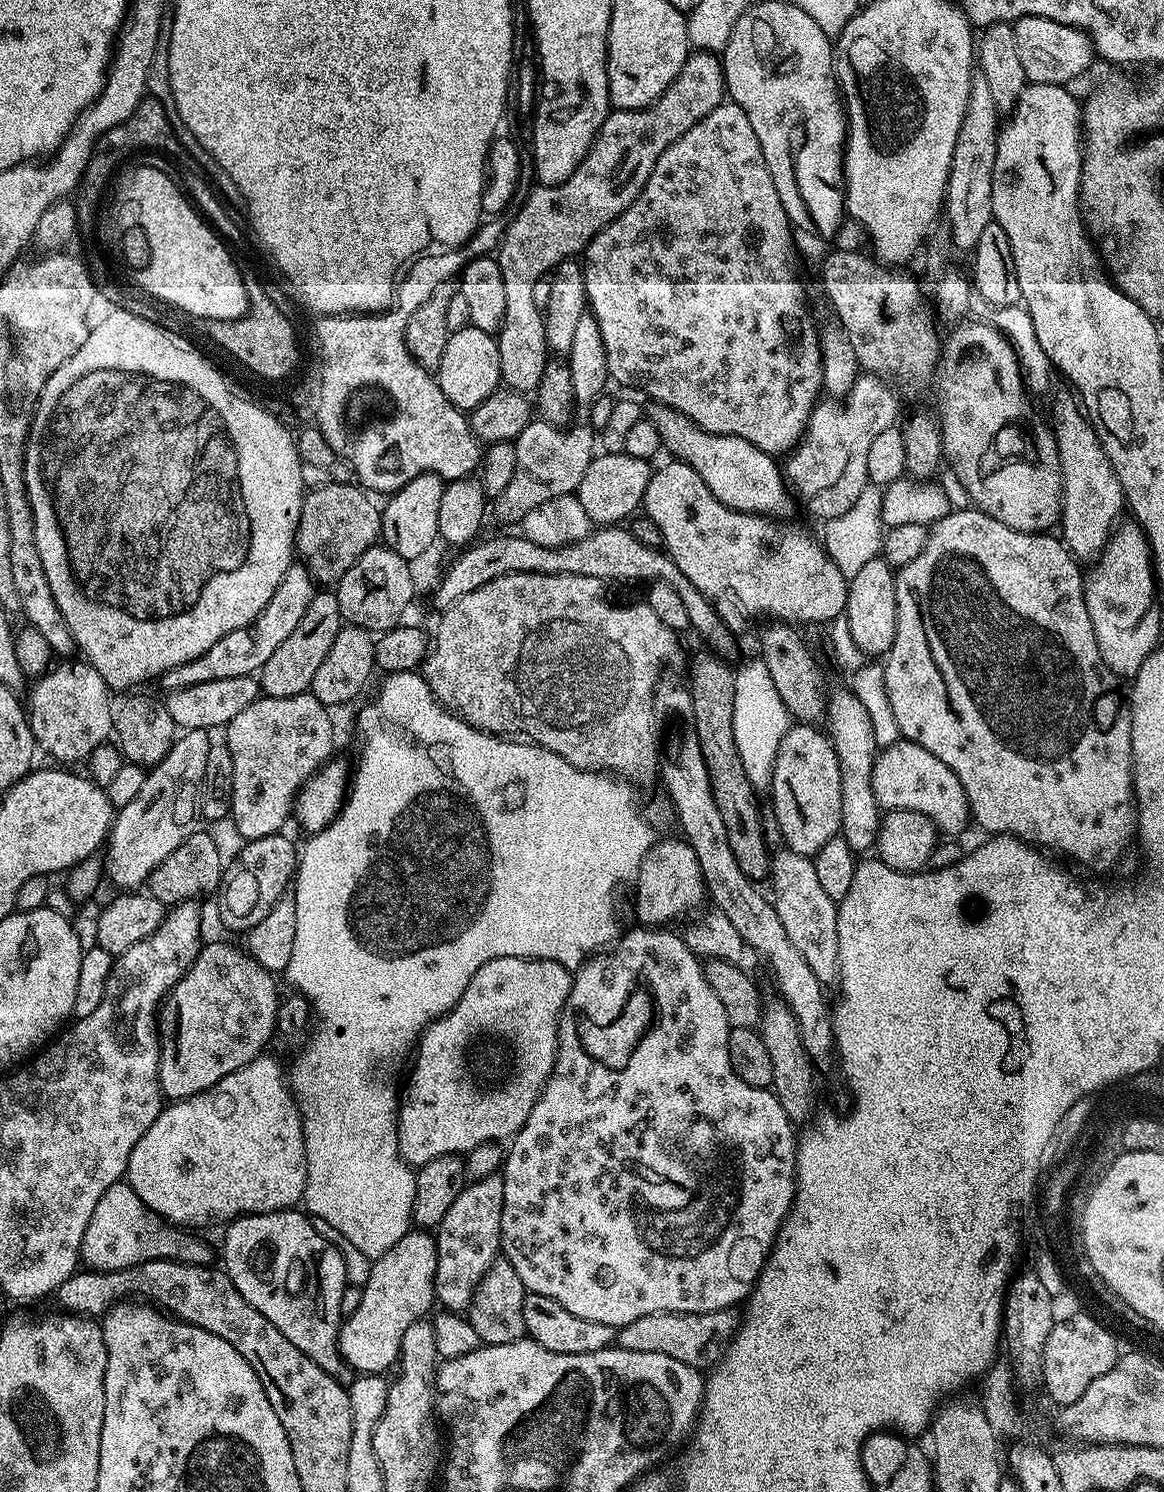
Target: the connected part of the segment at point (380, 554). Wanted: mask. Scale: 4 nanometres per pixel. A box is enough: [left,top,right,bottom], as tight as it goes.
[334,546,416,634]

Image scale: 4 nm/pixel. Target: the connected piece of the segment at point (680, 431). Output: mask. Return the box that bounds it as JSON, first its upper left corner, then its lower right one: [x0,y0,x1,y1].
[650,406,794,518]

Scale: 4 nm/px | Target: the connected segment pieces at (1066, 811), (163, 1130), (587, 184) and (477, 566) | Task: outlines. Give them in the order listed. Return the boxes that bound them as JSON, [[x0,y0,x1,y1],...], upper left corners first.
[[883,506,1138,872],[126,1054,306,1226],[495,51,725,393],[432,526,733,657]]

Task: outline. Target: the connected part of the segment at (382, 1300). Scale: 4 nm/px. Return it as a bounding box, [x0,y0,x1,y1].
[340,1230,436,1374]

